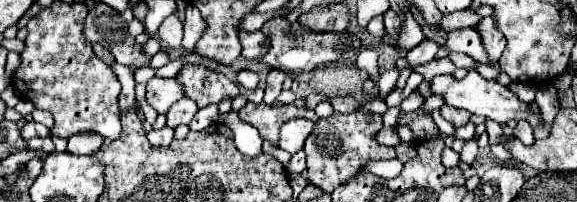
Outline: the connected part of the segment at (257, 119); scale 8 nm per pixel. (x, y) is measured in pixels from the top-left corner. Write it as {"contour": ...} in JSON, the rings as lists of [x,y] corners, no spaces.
{"contour":[[[298,98],[292,104],[252,104],[248,102],[242,110],[240,110],[240,118],[244,122],[250,122],[254,128],[257,128],[263,140],[272,140],[278,142],[278,132],[280,126],[296,116],[306,114],[306,119],[316,122],[318,116],[314,114],[314,110],[306,108],[306,100]]]}

